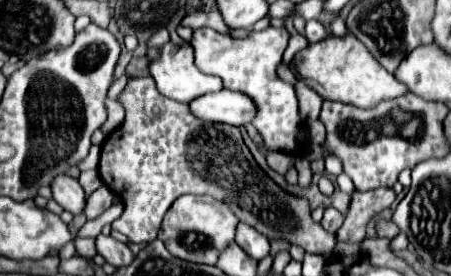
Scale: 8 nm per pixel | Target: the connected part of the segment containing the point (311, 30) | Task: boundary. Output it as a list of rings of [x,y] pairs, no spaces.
[[[315,21],[305,23],[305,39],[307,39],[307,43],[317,43],[317,41],[321,41],[325,37],[327,37],[327,31],[323,29],[321,23],[315,23]]]

